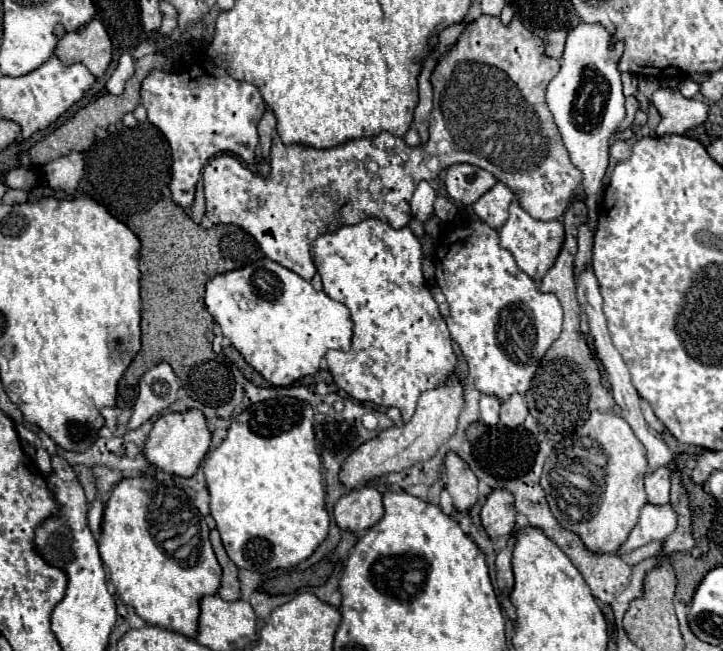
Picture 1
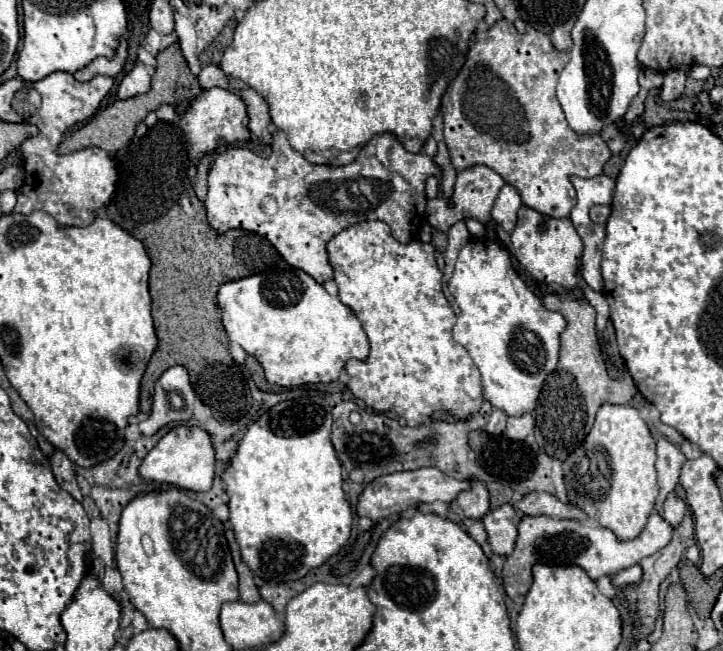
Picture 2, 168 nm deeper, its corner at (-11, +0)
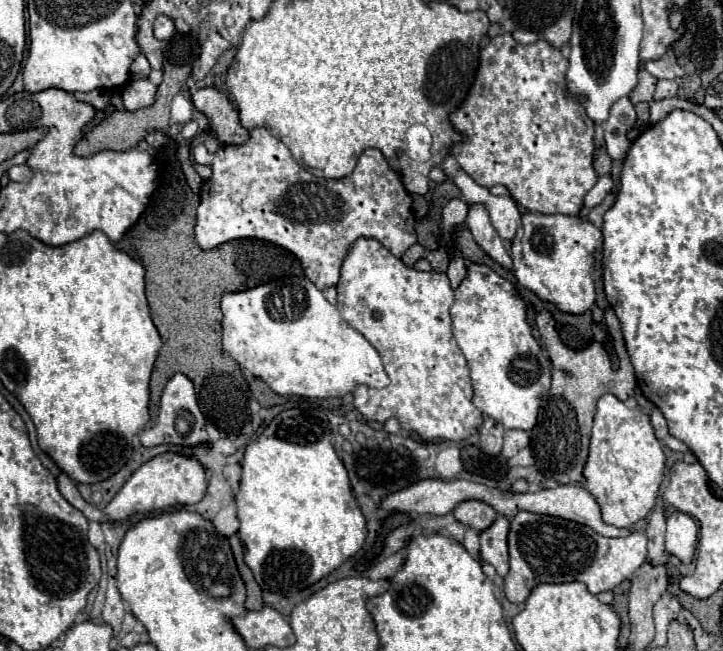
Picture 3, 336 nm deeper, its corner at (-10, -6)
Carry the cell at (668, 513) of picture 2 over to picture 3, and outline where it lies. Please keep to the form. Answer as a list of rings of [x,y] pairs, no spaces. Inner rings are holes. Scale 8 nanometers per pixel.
[[[673,513],[667,519],[667,537],[665,547],[667,553],[677,557],[683,565],[689,565],[695,557],[697,549],[697,521],[685,513]]]

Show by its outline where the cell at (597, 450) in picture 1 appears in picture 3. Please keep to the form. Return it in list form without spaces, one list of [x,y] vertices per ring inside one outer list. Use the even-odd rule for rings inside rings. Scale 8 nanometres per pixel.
[[[611,393],[603,395],[597,401],[589,459],[583,475],[587,479],[585,489],[595,495],[605,523],[631,527],[647,517],[655,507],[665,477],[665,453],[661,441],[655,437],[649,415],[641,409],[629,409]]]

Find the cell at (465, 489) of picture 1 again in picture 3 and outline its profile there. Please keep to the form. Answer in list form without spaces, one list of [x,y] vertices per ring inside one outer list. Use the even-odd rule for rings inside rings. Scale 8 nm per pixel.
[[[463,501],[453,509],[453,515],[459,523],[481,533],[495,521],[497,511],[483,501]]]

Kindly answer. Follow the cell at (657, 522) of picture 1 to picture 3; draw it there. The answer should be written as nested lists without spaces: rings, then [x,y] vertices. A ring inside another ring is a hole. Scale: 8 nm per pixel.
[[[521,511],[511,519],[509,527],[509,575],[505,577],[505,595],[511,603],[525,603],[535,585],[581,581],[597,595],[611,591],[621,581],[629,579],[647,559],[647,535],[631,533],[629,537],[607,539],[593,529],[575,521],[535,515]]]

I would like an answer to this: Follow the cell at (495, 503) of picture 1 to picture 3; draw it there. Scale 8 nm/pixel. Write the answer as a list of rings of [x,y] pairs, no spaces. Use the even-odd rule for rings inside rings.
[[[499,515],[497,519],[495,519],[495,523],[487,529],[487,531],[481,531],[481,559],[485,561],[485,563],[491,563],[495,569],[497,569],[497,573],[501,575],[501,577],[505,577],[507,573],[509,573],[509,555],[507,555],[507,533],[509,533],[509,521],[503,517],[503,515]]]

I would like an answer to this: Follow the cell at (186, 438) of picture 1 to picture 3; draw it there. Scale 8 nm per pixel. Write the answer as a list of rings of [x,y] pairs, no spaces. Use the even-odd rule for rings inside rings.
[[[163,453],[157,455],[155,459],[147,461],[145,465],[141,465],[129,479],[127,483],[121,487],[121,491],[115,495],[115,499],[111,499],[111,503],[107,507],[91,507],[89,503],[85,503],[79,497],[79,491],[76,483],[73,483],[65,473],[59,475],[57,479],[59,491],[61,495],[79,511],[85,513],[85,517],[89,521],[97,521],[97,523],[123,523],[125,519],[129,519],[135,513],[149,513],[155,509],[167,509],[167,507],[177,507],[177,505],[193,505],[199,503],[207,491],[207,477],[205,477],[205,469],[189,457],[181,457],[177,453]]]

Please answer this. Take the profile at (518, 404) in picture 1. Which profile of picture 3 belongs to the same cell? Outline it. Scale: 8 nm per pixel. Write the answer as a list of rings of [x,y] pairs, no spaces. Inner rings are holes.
[[[505,431],[505,445],[503,445],[503,455],[509,459],[513,457],[519,449],[525,449],[529,445],[529,435],[525,431]]]

